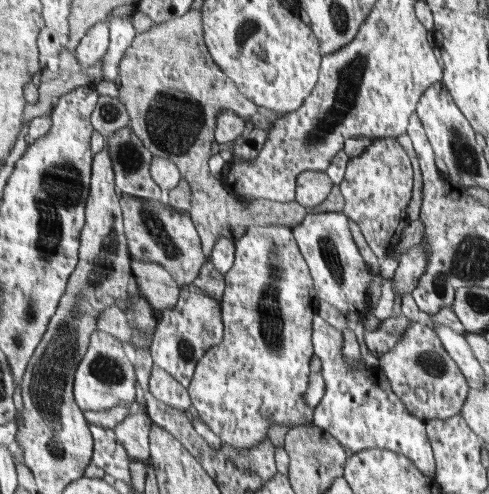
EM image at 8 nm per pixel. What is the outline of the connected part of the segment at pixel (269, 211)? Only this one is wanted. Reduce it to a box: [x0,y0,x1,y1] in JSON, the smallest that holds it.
[119,9,307,260]

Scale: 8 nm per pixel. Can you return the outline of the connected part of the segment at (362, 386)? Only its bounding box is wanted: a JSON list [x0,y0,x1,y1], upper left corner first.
[312,316,436,477]

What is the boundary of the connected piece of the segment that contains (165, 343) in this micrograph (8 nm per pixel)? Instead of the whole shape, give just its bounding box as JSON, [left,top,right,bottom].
[149,284,226,387]

